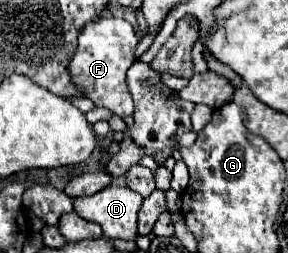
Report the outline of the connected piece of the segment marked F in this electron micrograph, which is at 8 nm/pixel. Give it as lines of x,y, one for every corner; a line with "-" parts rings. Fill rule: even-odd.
101,17
95,23
87,25
79,35
79,47
71,59
71,79
75,85
85,89
97,107
105,107
119,117
131,117
133,99
127,89
127,69
135,63
135,49
139,45
139,35
133,25
117,17

